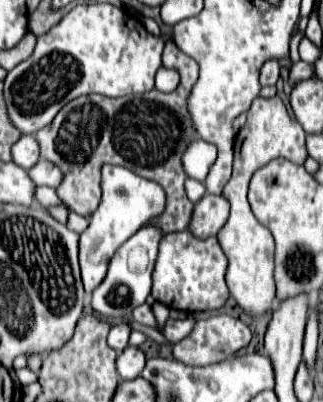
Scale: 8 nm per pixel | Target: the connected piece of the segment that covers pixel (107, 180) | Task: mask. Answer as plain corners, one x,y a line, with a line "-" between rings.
120,166
102,168
102,202
90,216
90,226
80,234
80,268
84,290
88,294
104,278
112,252
116,252
116,248
124,244
124,240
128,240
134,232
138,232
150,218
158,216
164,210
164,204
166,196
160,184
144,180

